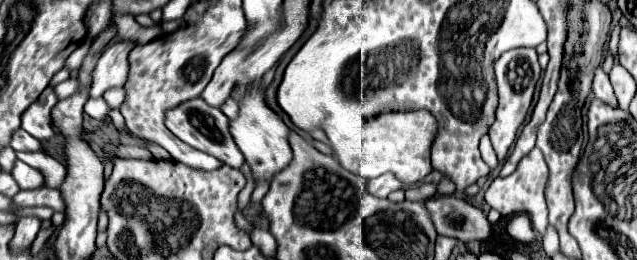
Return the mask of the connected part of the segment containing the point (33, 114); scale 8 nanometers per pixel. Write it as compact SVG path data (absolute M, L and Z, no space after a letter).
M49 86L39 100L23 114L21 118L21 128L25 132L29 132L33 138L45 142L53 136L51 132L51 108L57 104L57 96L55 96L55 88Z

